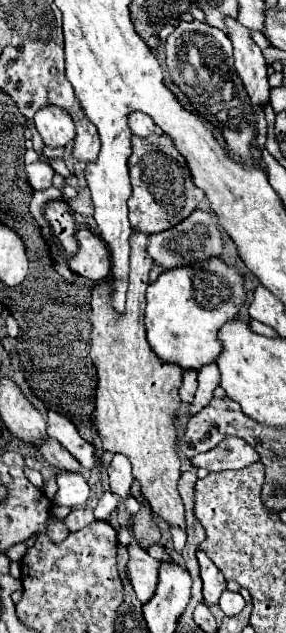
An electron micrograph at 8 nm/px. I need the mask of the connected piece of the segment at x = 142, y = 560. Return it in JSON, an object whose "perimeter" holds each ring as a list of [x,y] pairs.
{"perimeter":[[[131,531],[131,543],[127,545],[127,553],[129,553],[127,571],[129,571],[131,585],[137,593],[137,599],[141,603],[147,603],[153,597],[157,587],[159,561],[153,559],[143,547],[137,545],[137,541],[133,539],[133,531]]]}

